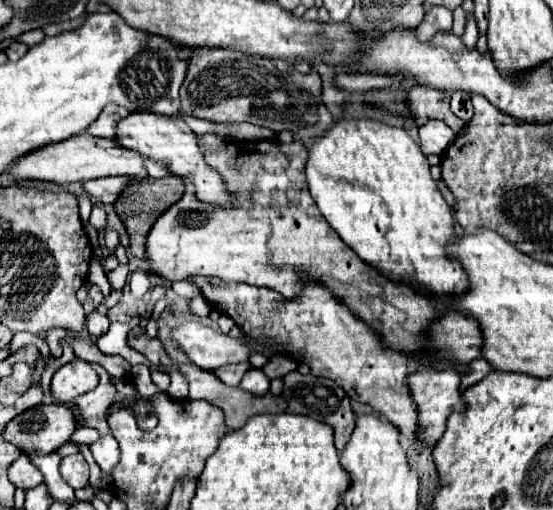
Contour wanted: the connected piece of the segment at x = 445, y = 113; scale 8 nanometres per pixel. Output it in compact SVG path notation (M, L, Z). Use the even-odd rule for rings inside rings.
M419 85L411 87L407 93L407 103L417 125L427 123L429 119L441 119L455 133L459 133L459 129L465 127L465 123L451 113L449 99L451 99L451 93L441 93L437 89L433 91L429 87L419 87Z

